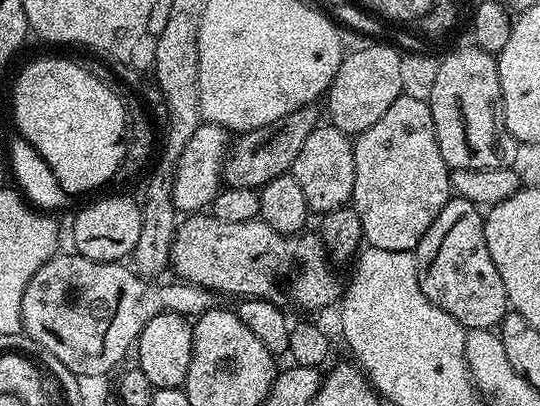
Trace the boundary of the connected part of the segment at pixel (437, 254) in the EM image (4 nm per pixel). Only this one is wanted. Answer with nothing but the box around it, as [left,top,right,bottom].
[413,195,508,329]

